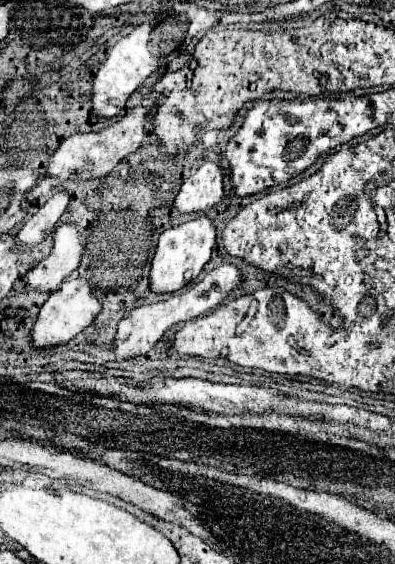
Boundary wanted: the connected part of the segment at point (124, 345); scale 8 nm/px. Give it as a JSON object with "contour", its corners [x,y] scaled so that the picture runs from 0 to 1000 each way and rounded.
{"contour":[[[570,466],[570,470],[554,470],[539,480],[529,480],[489,512],[478,512],[458,523],[438,523],[423,534],[403,534],[403,537],[387,537],[387,541],[362,541],[362,544],[337,548],[327,559],[316,559],[301,569],[296,598],[286,605],[291,629],[301,637],[332,637],[332,633],[367,629],[372,622],[382,622],[397,612],[397,605],[413,598],[413,590],[423,583],[433,583],[438,576],[463,573],[463,569],[478,569],[484,562],[504,562],[504,559],[524,555],[529,548],[549,544],[600,505],[605,505],[600,473]]]}

